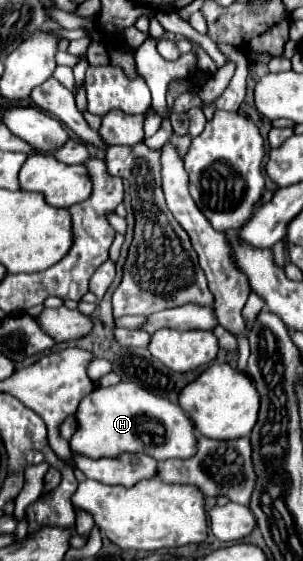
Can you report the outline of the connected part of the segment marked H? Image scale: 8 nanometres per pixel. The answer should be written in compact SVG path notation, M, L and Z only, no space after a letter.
M135 383L95 387L83 397L77 413L77 431L71 437L71 451L89 459L117 457L121 453L145 453L157 461L191 457L197 433L183 409L171 401L155 397Z

